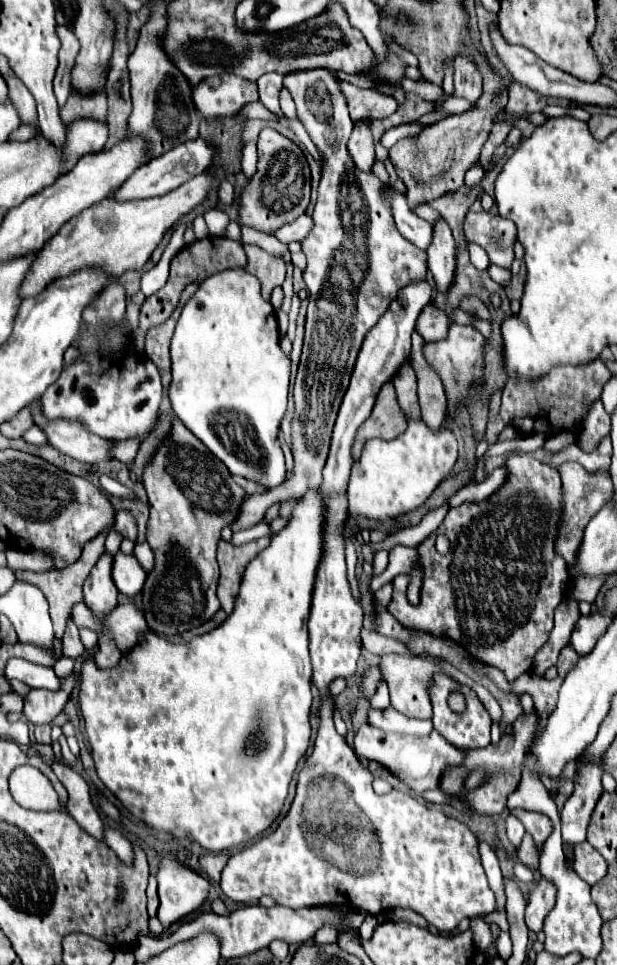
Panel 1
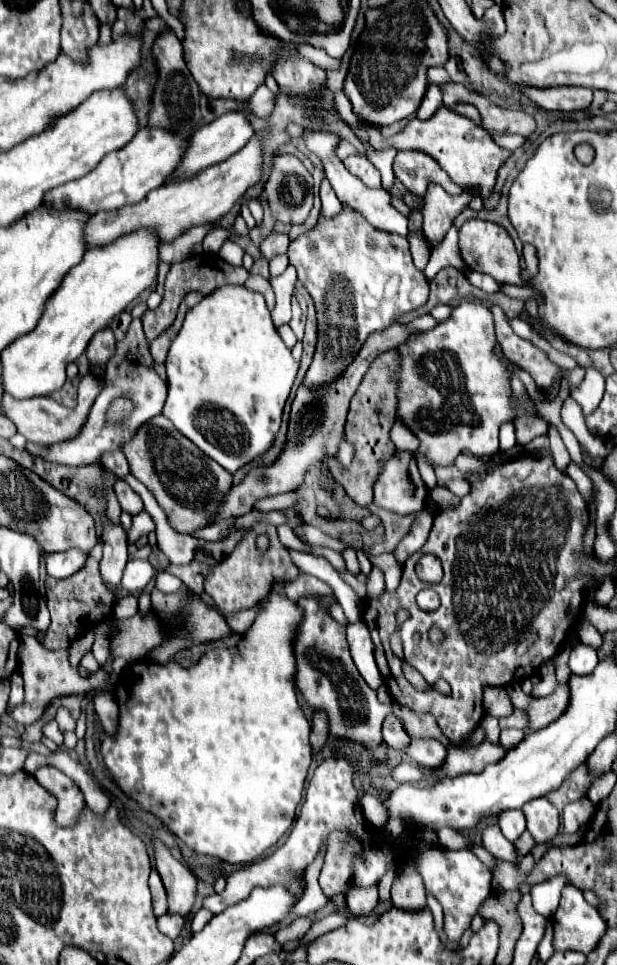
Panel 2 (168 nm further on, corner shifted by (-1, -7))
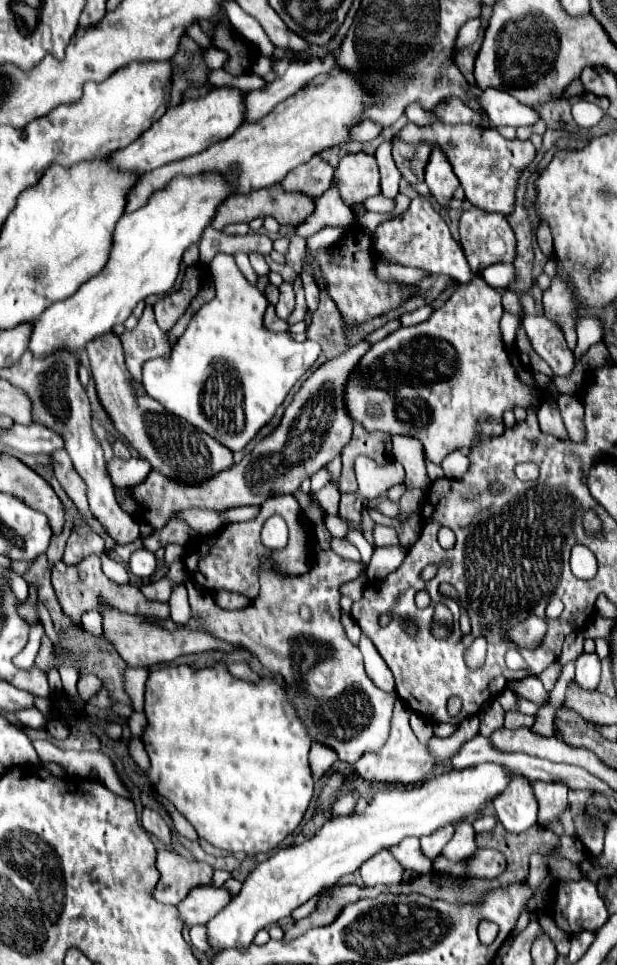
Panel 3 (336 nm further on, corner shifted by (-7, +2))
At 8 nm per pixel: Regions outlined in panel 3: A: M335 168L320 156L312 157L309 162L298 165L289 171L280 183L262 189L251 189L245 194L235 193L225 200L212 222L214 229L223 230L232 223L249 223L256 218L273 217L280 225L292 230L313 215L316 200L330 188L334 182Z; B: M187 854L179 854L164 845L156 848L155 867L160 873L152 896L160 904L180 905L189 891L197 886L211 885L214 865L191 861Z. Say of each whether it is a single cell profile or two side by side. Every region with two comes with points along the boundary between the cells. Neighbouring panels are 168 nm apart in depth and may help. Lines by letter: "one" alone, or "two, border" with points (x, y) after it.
A: two, border (279, 184), (287, 190), (303, 192), (315, 200)
B: one

